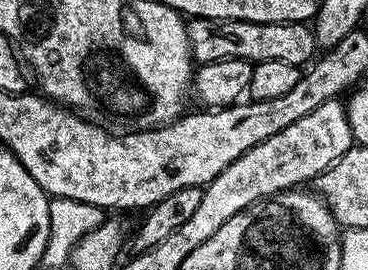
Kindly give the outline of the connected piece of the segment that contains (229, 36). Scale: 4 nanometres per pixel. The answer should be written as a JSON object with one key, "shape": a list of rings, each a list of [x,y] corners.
{"shape":[[[196,19],[187,23],[191,55],[202,65],[222,59],[248,59],[253,65],[261,61],[289,61],[307,65],[316,58],[315,32],[306,22],[254,23],[244,19]]]}

